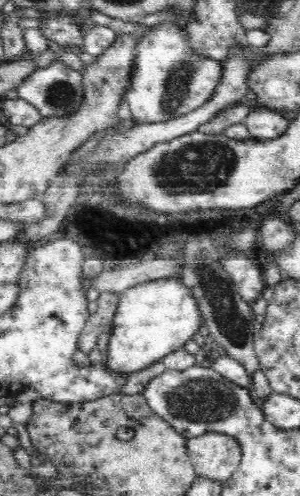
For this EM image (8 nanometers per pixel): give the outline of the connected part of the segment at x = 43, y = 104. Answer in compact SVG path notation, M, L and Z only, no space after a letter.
M57 60L50 66L36 69L18 88L18 98L26 100L36 107L43 119L72 115L83 100L82 73L68 68Z

